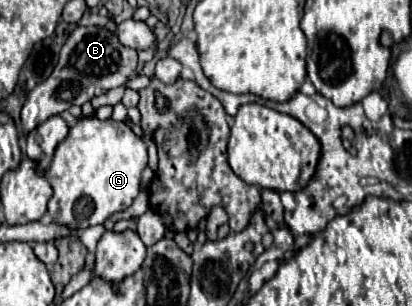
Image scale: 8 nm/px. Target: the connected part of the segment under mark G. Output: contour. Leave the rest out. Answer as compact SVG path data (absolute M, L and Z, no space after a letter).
M96 116L80 118L54 150L54 158L46 170L46 178L54 190L48 202L48 214L56 224L74 230L102 224L114 212L126 210L134 202L146 164L146 142L126 122L112 118L98 120Z

